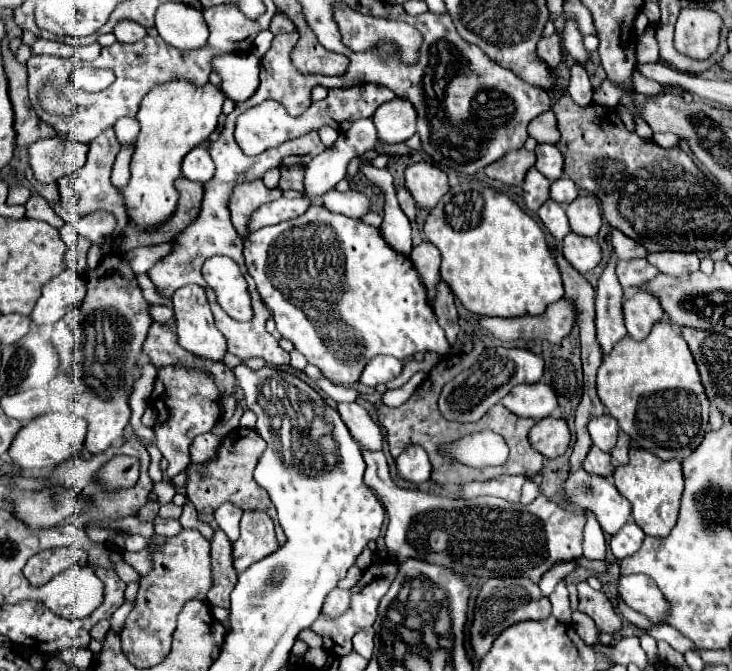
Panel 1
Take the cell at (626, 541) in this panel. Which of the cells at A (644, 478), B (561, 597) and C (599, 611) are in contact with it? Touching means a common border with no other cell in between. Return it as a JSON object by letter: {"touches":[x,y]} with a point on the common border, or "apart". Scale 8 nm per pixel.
{"A":{"touches":[639,527]},"B":"apart","C":"apart"}

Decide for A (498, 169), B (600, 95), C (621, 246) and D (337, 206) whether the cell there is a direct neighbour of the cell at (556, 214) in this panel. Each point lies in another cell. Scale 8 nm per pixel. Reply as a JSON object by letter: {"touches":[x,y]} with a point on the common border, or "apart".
{"A":"apart","B":"apart","C":"apart","D":"apart"}

